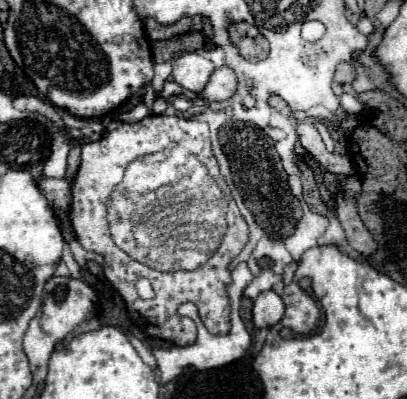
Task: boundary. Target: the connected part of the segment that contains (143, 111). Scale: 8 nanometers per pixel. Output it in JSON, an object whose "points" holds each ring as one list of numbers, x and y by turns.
{"points":[[138,104,138,106,134,106,130,112,122,112,122,114,118,114,118,118,122,120,122,122,136,122,136,120,142,120,142,118,146,118,150,112,148,112,148,108,144,106,144,104]]}

